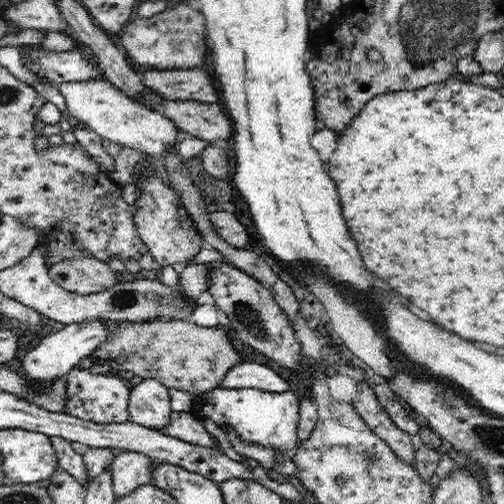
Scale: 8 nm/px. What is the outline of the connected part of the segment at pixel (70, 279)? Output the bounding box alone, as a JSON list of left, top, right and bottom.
[48,257,120,295]

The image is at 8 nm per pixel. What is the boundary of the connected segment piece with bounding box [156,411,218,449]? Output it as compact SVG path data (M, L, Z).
M172 411L168 426L156 431L182 439L183 442L204 446L208 449L214 449L214 446L218 446L216 437L210 434L203 423L188 411Z

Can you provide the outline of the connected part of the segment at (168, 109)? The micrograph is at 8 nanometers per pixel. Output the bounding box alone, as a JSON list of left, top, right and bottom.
[159,99,233,144]

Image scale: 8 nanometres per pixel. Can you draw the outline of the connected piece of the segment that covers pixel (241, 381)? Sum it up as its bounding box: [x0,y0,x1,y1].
[220,360,291,393]

